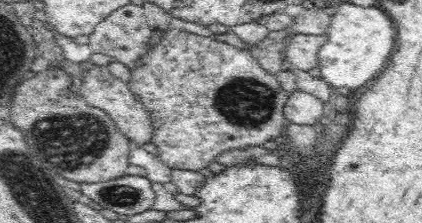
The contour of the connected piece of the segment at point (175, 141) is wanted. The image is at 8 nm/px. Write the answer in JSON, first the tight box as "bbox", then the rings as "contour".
{"bbox":[127,36,290,171],"contour":[[[196,36],[196,39],[194,39],[194,47],[190,47],[190,51],[182,51],[182,55],[172,57],[172,55],[166,55],[166,37],[164,37],[156,47],[152,47],[151,53],[148,55],[148,59],[146,59],[144,70],[142,72],[135,70],[132,73],[133,77],[127,84],[131,87],[132,92],[137,95],[141,103],[151,112],[154,124],[154,135],[151,142],[154,143],[158,149],[157,156],[168,165],[168,167],[171,167],[171,169],[198,171],[198,169],[202,169],[202,167],[208,167],[222,151],[228,151],[228,149],[242,149],[242,147],[248,147],[248,145],[262,145],[272,139],[282,141],[284,127],[288,123],[283,110],[290,93],[282,89],[275,75],[265,71],[246,50],[238,50],[228,43],[220,42],[213,38]]]}

